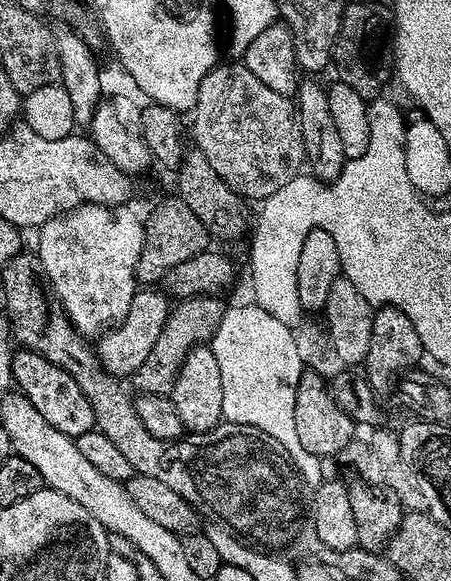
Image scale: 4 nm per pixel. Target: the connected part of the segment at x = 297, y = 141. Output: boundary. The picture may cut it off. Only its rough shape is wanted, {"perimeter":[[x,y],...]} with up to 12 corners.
{"perimeter":[[241,61],[206,73],[194,148],[264,201],[302,154],[294,106]]}

